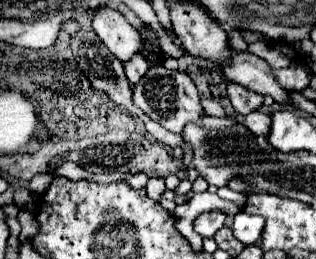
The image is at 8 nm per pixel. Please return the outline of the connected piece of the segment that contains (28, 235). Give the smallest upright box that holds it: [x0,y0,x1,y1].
[19,212,39,242]

